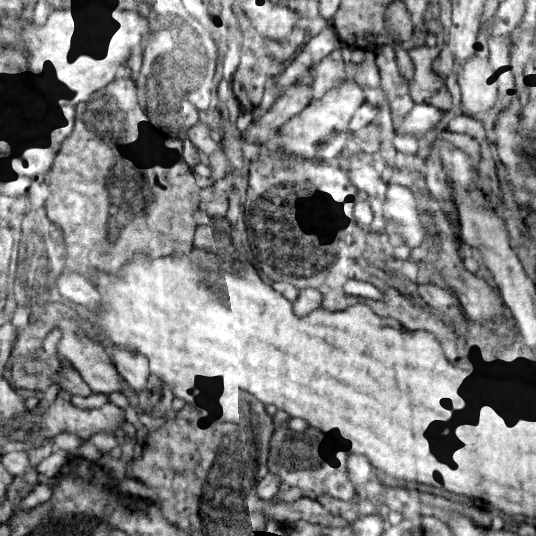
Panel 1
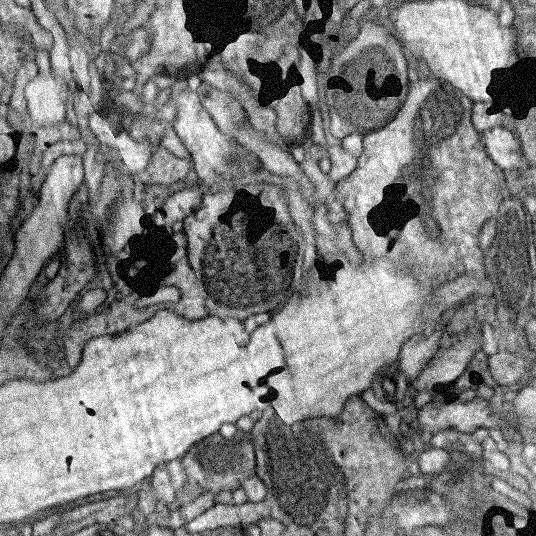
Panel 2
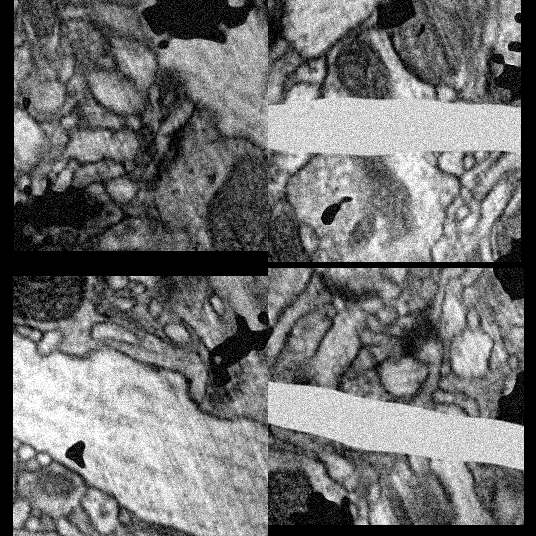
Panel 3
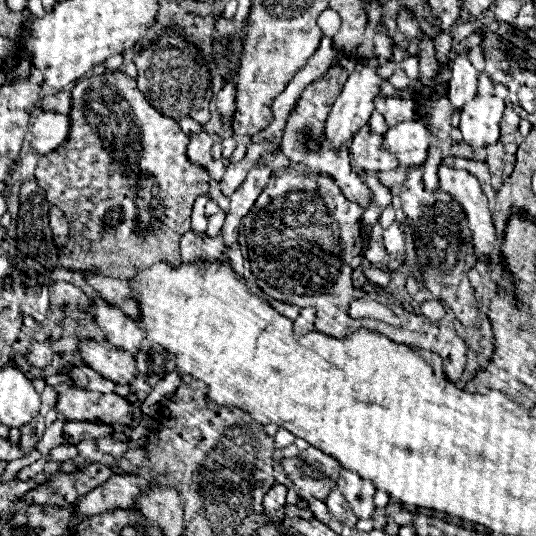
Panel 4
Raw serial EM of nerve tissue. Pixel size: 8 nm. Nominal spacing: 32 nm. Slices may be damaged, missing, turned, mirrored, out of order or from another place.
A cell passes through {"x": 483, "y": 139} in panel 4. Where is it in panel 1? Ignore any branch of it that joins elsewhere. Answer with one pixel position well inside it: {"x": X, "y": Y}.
{"x": 479, "y": 86}

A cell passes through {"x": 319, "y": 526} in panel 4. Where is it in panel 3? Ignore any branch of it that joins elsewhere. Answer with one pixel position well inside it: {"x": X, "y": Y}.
{"x": 232, "y": 201}

